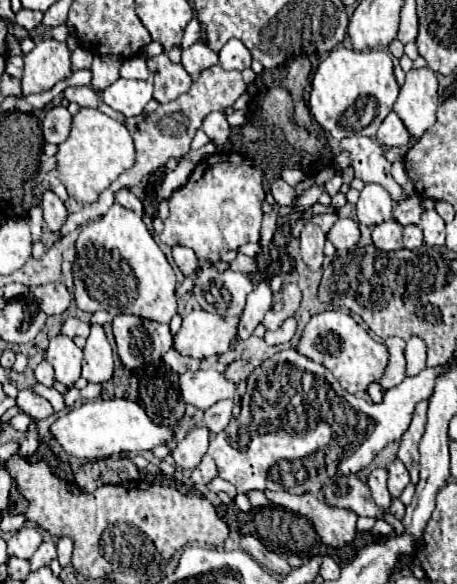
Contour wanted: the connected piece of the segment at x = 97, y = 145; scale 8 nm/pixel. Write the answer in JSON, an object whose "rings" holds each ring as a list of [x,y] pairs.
{"rings":[[[82,107],[74,119],[72,119],[72,131],[68,135],[68,139],[64,143],[58,145],[58,153],[56,153],[56,159],[58,159],[58,173],[60,173],[60,181],[64,183],[68,195],[72,199],[76,199],[78,203],[92,203],[98,199],[100,191],[104,191],[112,181],[118,179],[120,173],[124,173],[126,169],[130,169],[134,165],[134,141],[128,133],[128,129],[118,123],[116,119],[104,115],[100,109],[94,109],[94,107]]]}

